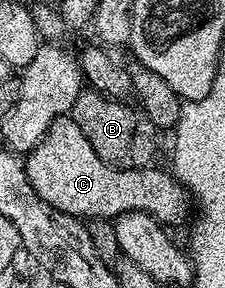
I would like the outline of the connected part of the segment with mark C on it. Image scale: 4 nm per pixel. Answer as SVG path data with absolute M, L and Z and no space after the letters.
M73 116L56 118L37 147L25 154L24 164L32 191L61 213L79 219L113 219L122 213L149 213L163 227L191 220L192 198L173 172L165 173L155 167L118 169L110 165L92 151L92 143L76 127Z

